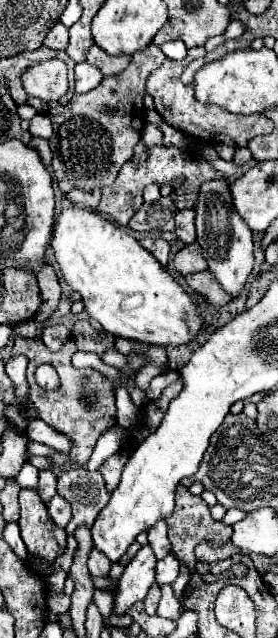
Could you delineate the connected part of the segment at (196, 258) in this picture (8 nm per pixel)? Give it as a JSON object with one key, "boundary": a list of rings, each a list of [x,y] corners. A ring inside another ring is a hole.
{"boundary":[[[194,242],[194,244],[188,244],[184,246],[176,256],[174,256],[174,264],[176,264],[176,270],[182,274],[182,276],[188,276],[188,274],[194,274],[194,272],[202,272],[208,268],[202,252],[200,252],[200,244]]]}

